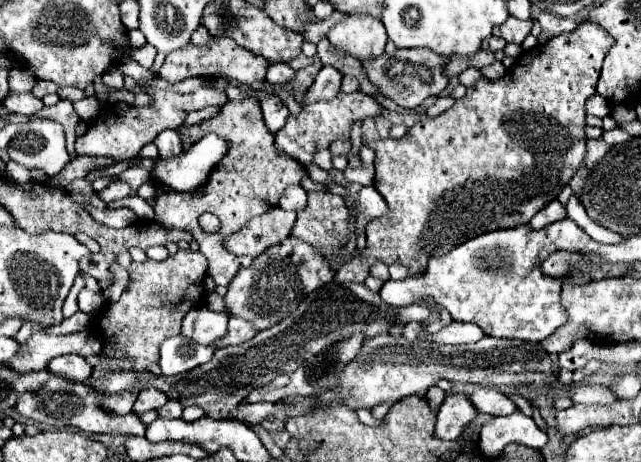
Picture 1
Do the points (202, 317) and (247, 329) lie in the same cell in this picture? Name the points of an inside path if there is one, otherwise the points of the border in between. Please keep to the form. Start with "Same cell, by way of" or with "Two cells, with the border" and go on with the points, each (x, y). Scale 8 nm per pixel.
Two cells, with the border (210, 345), (216, 339), (222, 338), (227, 333), (228, 317)

